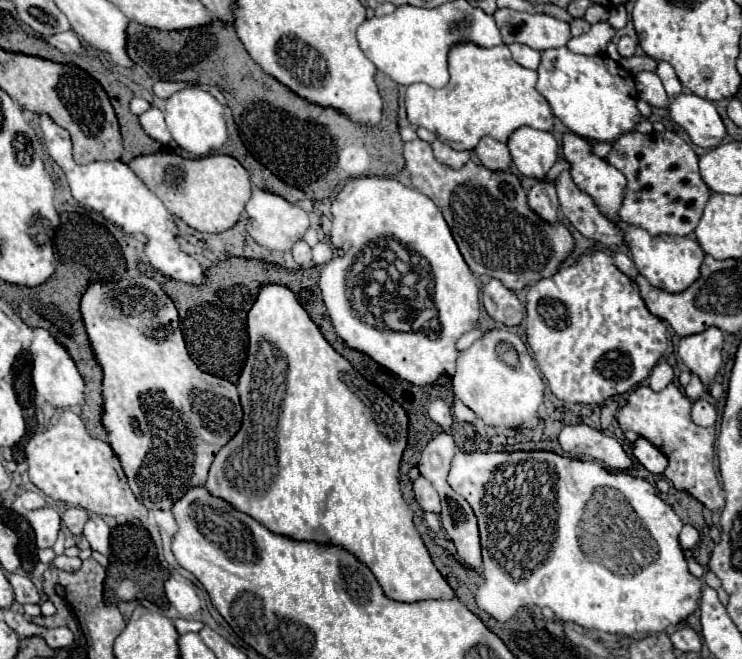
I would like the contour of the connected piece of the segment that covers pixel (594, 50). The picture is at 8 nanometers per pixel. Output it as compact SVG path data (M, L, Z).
M606 21L592 25L592 29L580 37L574 37L568 41L568 47L574 53L582 53L582 55L600 55L606 51L606 43L614 37L614 29L608 27Z

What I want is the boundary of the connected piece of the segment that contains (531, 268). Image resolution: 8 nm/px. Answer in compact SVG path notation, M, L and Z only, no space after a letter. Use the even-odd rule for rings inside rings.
M422 139L404 143L404 159L412 185L444 213L454 241L476 277L494 277L508 289L518 291L532 281L552 277L574 251L572 233L562 223L550 225L542 221L528 207L526 191L512 171L490 171L474 161L452 169L442 165L434 157L430 143Z

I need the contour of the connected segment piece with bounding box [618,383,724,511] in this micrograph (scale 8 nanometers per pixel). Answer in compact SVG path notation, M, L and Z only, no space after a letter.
M674 383L658 393L648 385L638 385L630 391L628 403L618 411L618 425L622 431L630 429L636 435L648 439L668 457L668 467L662 475L672 481L678 491L690 493L710 511L722 511L724 495L714 471L714 441L717 433L714 427L694 425L690 419L690 407L692 401Z

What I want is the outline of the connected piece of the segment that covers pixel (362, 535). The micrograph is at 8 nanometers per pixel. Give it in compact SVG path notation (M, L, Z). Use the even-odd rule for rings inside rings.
M262 285L262 289L256 295L252 309L248 311L246 331L248 331L246 361L244 361L244 367L242 367L240 377L236 381L242 411L244 411L242 425L240 425L238 433L216 453L204 487L212 495L226 499L238 511L248 513L250 517L254 517L256 521L260 521L264 527L268 527L274 533L288 535L292 539L298 539L298 541L342 545L344 549L354 553L362 563L366 563L372 569L372 573L376 575L378 583L382 585L386 597L390 597L394 601L412 603L412 601L422 601L422 599L450 599L450 597L454 597L454 591L450 589L446 579L434 567L434 563L428 555L428 549L424 547L420 533L412 521L412 511L410 511L408 503L402 499L402 491L400 491L400 483L398 483L398 477L400 477L398 471L400 471L400 459L402 459L402 453L406 449L406 439L408 439L408 413L404 411L404 407L398 401L394 401L388 393L384 393L380 387L370 385L340 353L334 351L334 347L322 337L318 325L310 319L310 315L306 313L306 309L298 301L298 297L290 289L286 289L284 285Z

